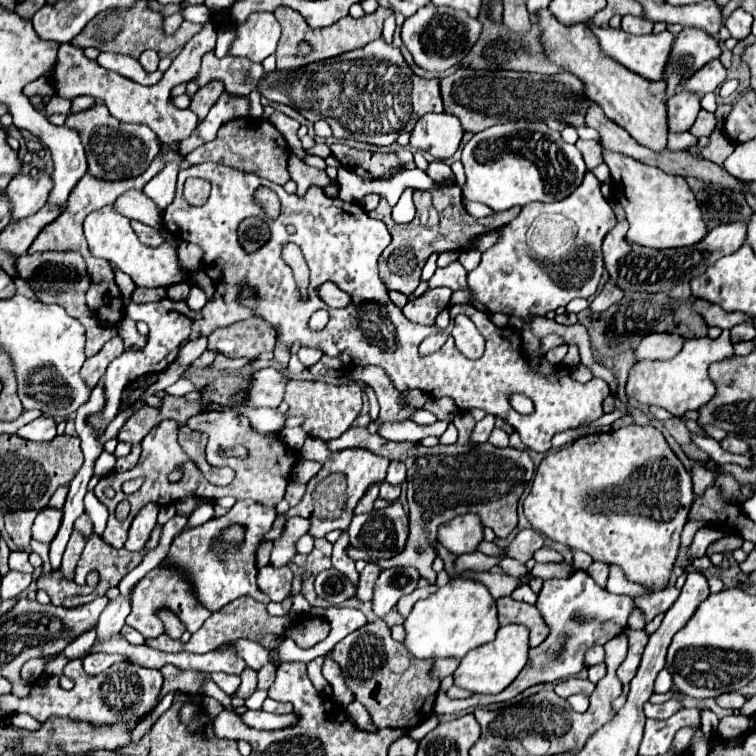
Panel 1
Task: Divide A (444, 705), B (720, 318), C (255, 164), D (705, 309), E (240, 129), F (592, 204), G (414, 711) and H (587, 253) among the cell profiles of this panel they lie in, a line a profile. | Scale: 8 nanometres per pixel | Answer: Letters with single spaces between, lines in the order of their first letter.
A
B D
C E
F H
G

